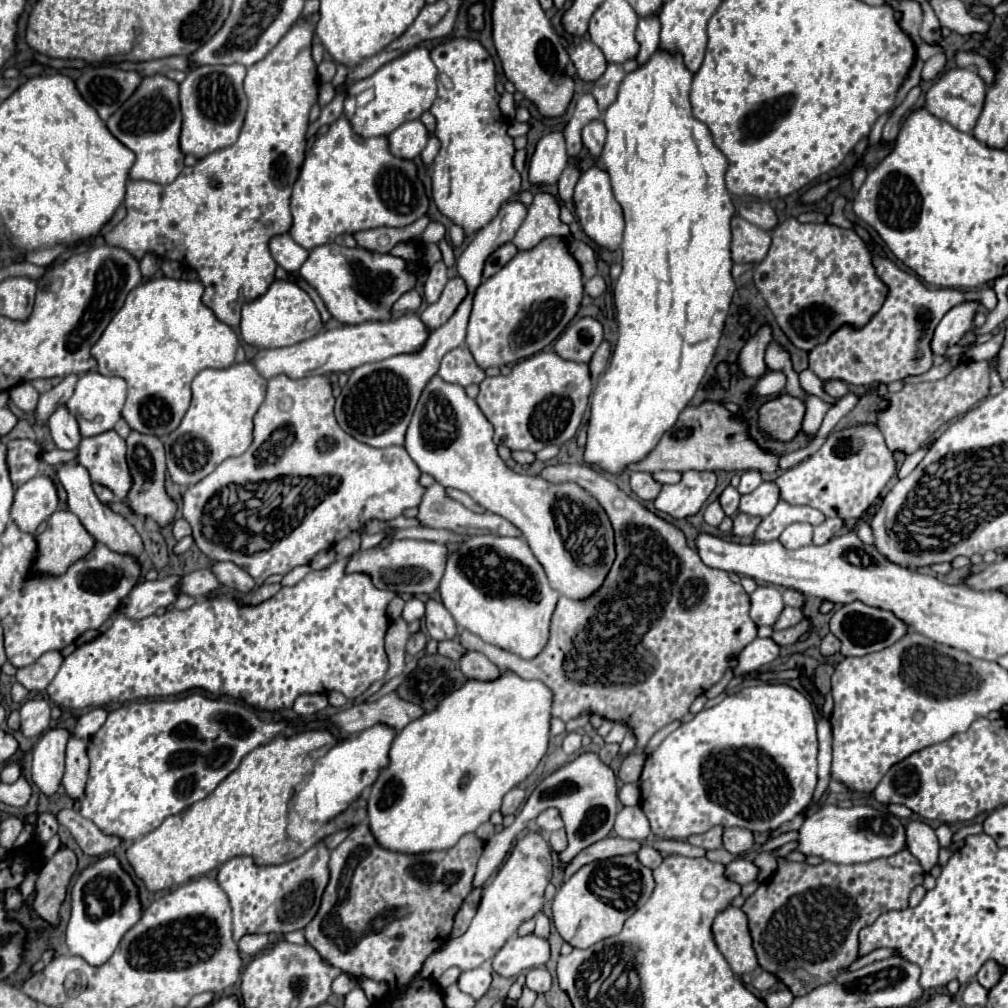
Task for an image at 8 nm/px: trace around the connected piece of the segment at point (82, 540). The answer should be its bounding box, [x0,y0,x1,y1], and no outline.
[32,509,94,577]

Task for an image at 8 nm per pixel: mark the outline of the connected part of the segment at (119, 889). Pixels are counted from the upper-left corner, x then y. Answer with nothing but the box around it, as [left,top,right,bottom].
[66,857,142,967]

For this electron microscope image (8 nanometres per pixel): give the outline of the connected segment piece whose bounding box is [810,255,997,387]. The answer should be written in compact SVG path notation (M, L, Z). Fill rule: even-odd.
M874 259L878 277L890 287L890 295L882 309L870 319L864 329L842 327L830 335L824 345L810 351L810 369L820 379L842 379L852 385L870 387L874 383L892 383L904 379L906 375L922 375L932 367L930 339L934 327L940 323L942 315L962 301L979 300L987 310L997 305L997 297L990 287L979 291L958 291L958 289L934 289L926 287L918 277L898 269L890 259Z

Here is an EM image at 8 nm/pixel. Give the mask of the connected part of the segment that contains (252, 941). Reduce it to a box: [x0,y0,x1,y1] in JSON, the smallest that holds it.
[238,933,268,955]

